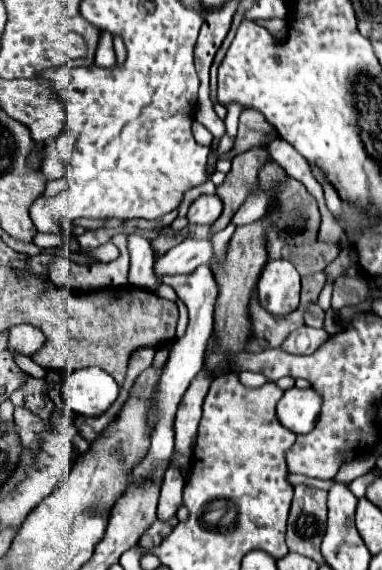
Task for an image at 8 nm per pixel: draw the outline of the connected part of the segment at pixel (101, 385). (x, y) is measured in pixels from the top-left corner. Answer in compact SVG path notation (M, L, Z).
M100 367L72 371L62 380L62 399L74 413L86 417L106 413L118 399L118 393L118 383Z

